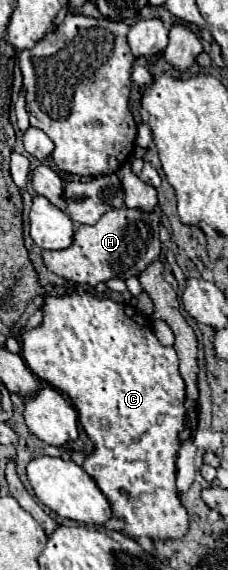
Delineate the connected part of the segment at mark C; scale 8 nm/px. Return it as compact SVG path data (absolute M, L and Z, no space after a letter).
M105 282L95 286L95 294L79 284L65 284L67 294L47 296L43 322L37 328L21 330L21 354L33 374L67 394L79 412L79 422L93 440L95 450L85 458L83 468L95 478L107 496L113 516L123 522L121 534L133 540L177 540L189 530L187 510L177 494L177 454L179 434L185 430L185 382L179 374L177 354L165 348L151 332L149 324L137 314L131 316L125 304L105 296Z

